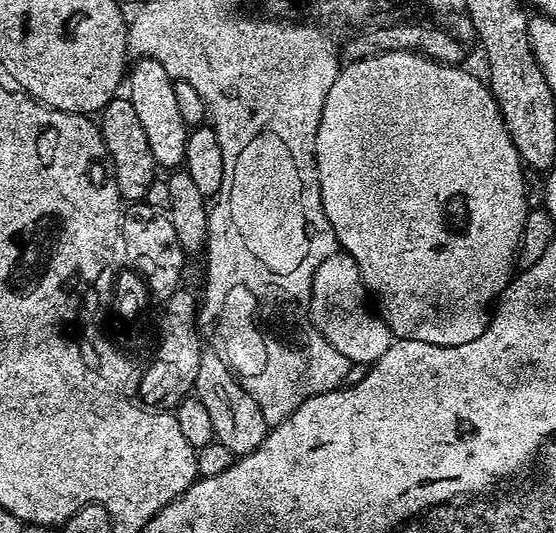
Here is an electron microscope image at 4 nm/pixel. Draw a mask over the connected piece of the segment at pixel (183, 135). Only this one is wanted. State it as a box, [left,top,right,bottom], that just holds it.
[126,58,190,170]

